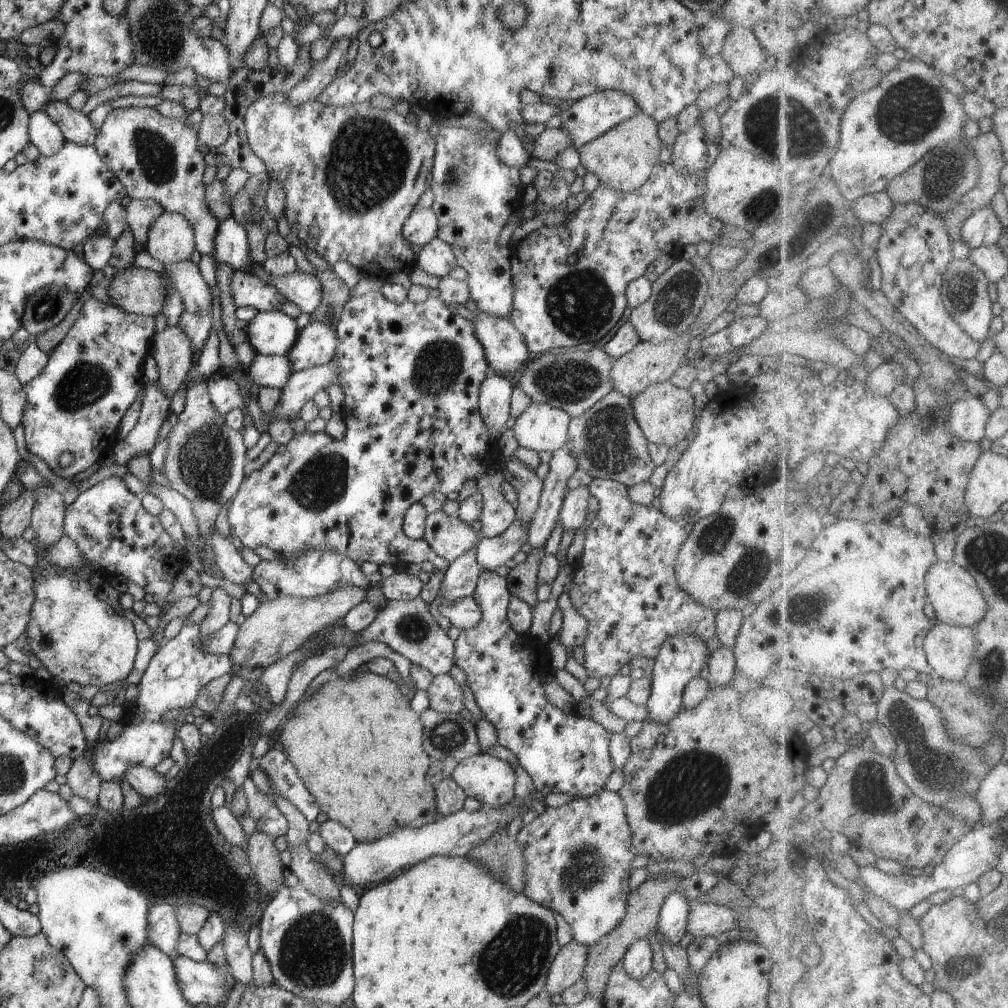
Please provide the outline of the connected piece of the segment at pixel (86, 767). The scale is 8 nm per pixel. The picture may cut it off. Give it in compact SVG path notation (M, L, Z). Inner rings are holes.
M85 754L73 760L71 768L65 775L72 794L92 804L97 802L103 780L95 771L91 758L86 757Z

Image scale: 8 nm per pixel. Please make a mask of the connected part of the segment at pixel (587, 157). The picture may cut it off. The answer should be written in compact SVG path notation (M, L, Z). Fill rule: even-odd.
M641 111L624 120L609 132L578 148L581 165L594 174L601 184L618 192L634 192L648 181L659 163L662 142L656 122Z

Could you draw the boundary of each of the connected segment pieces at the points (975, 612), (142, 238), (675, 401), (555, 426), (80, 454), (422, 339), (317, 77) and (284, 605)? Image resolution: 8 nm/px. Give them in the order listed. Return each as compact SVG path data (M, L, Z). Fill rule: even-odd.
M941 560L932 566L928 574L928 593L937 613L936 618L941 623L976 629L988 616L990 610L988 598L984 595L979 581L964 566L955 561Z
M132 199L126 208L126 223L137 249L143 249L152 224L164 214L164 208L151 199Z
M666 381L662 384L648 386L644 392L640 392L640 395L630 400L636 423L640 426L649 444L657 443L670 448L676 447L695 430L694 398L688 389L676 388Z
M532 403L526 412L516 419L512 432L518 446L538 453L554 453L569 442L570 422L568 412L548 404Z
M92 297L82 306L76 324L72 323L60 344L49 352L42 372L23 384L27 403L21 423L27 450L44 460L53 473L72 480L76 474L111 456L114 446L120 442L118 430L121 420L145 383L143 364L149 354L152 338L157 333L155 322L155 316L124 312L122 308L103 304ZM63 452L70 452L74 456L74 461L67 468L60 467L58 463Z
M381 291L368 292L368 294L364 294L364 296L356 296L353 298L351 297L346 302L342 315L340 316L340 320L337 323L336 334L338 334L338 344L336 348L336 354L331 362L336 362L336 364L340 366L340 380L338 380L338 385L340 385L342 390L345 391L344 401L346 402L346 405L344 406L343 415L346 426L346 434L344 434L344 438L336 440L336 438L332 438L332 436L329 436L328 434L310 433L309 431L302 432L302 434L295 434L290 442L288 442L288 445L286 446L286 452L278 452L278 454L274 454L274 456L272 456L272 458L270 458L270 460L268 460L268 462L266 462L262 468L255 470L249 475L246 475L246 478L243 484L240 486L236 497L234 500L232 500L232 503L228 507L228 522L235 536L238 536L238 538L241 539L244 548L251 551L256 550L258 546L267 546L268 548L274 550L276 555L282 555L283 557L296 557L297 554L306 553L312 549L324 549L338 553L340 556L348 557L355 562L363 563L364 561L370 561L374 564L377 564L378 566L382 566L382 564L390 564L390 566L398 569L404 569L404 567L409 564L420 564L423 567L430 568L432 571L440 571L444 573L445 570L449 567L449 562L445 558L438 556L432 550L432 548L430 548L430 545L426 541L422 539L409 539L403 531L403 517L405 516L405 513L412 507L412 504L419 503L419 501L424 496L428 495L428 492L442 492L444 495L448 495L448 493L451 492L459 492L460 488L462 488L466 482L470 480L477 481L480 476L486 473L486 471L492 465L493 460L496 460L497 457L500 458L499 454L498 456L493 456L492 451L490 450L490 445L492 443L490 430L488 430L488 426L484 424L484 418L479 412L480 386L482 385L482 382L486 380L486 376L488 376L488 372L490 371L486 362L486 356L484 356L484 348L482 348L482 344L480 344L478 338L476 338L476 334L474 334L474 326L472 326L472 322L469 322L466 320L466 318L462 318L462 316L459 316L456 314L456 312L452 312L452 310L447 308L446 304L442 302L442 300L428 297L425 302L420 302L419 304L413 304L409 301L405 301L403 304L394 304L394 302L386 300Z
M350 37L335 40L328 56L324 60L313 62L314 66L310 68L308 74L285 96L290 100L292 106L300 106L308 101L317 101L320 92L340 74L342 56L347 54L352 41Z
M345 586L334 592L309 599L279 596L274 600L261 602L260 606L239 624L234 646L228 656L231 658L233 677L240 677L246 685L254 686L260 675L270 665L300 648L314 633L324 626L330 626L343 618L357 604L367 598L366 587Z

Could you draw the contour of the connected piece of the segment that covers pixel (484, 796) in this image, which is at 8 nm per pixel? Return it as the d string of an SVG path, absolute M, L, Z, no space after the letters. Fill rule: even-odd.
M480 752L465 758L456 765L451 777L464 790L466 796L476 798L483 805L503 807L516 798L514 795L514 784L516 784L514 770L507 761L502 761L488 753Z

